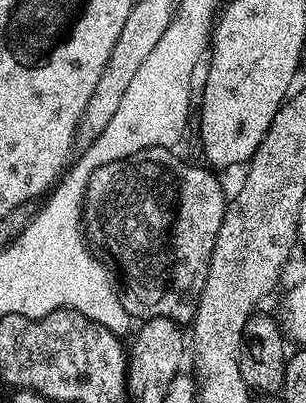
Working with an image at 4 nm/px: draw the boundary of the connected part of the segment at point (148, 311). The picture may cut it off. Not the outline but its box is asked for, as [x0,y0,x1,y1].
[83,147,229,325]

